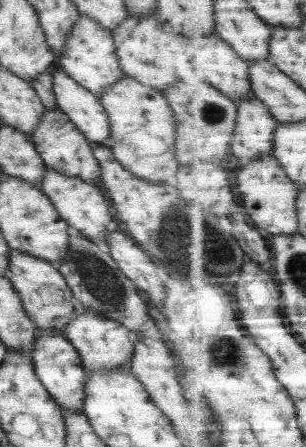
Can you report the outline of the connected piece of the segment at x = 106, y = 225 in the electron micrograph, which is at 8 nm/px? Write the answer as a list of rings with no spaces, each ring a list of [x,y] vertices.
[[[45,168],[45,175],[39,185],[40,190],[53,202],[54,208],[58,211],[62,220],[76,229],[90,241],[102,246],[106,252],[109,248],[106,246],[106,233],[113,225],[113,218],[108,211],[110,203],[104,199],[100,189],[92,184],[84,182],[81,178],[70,177],[64,173],[54,171],[54,169]]]

